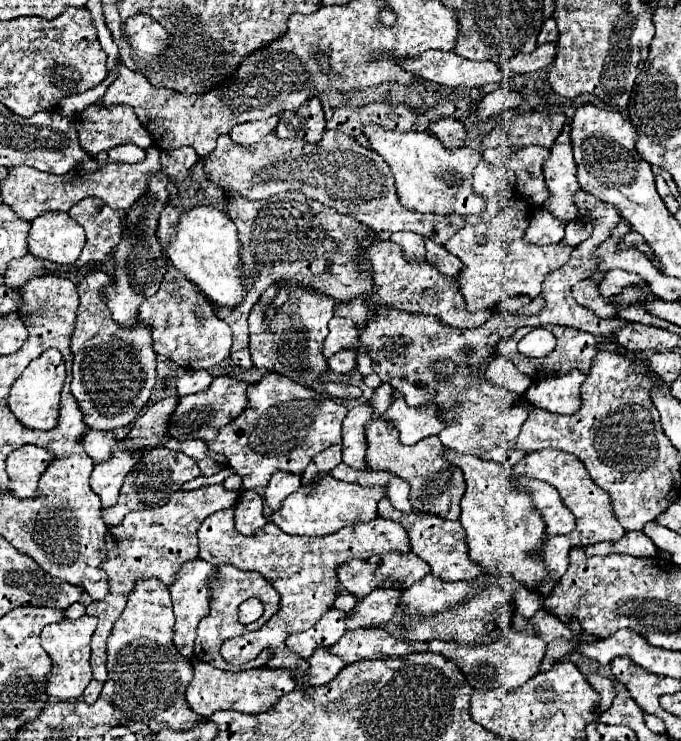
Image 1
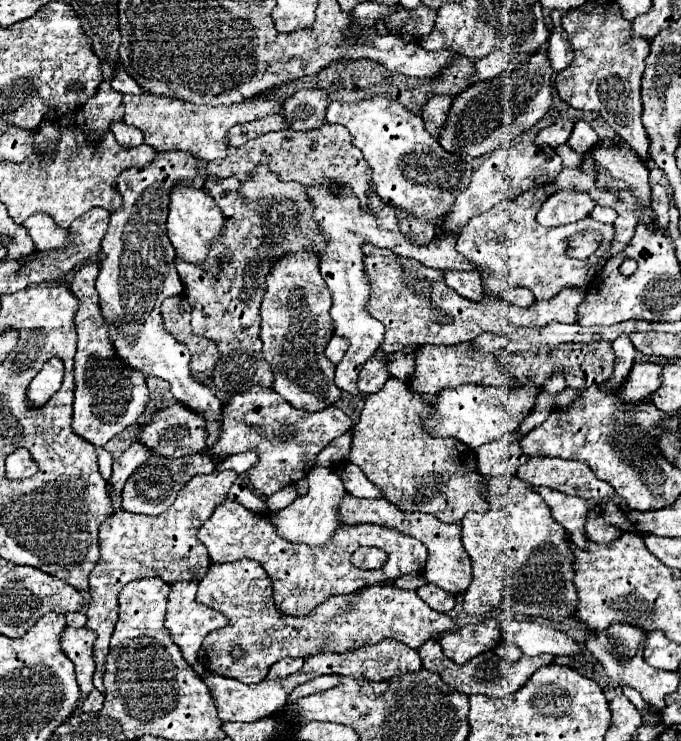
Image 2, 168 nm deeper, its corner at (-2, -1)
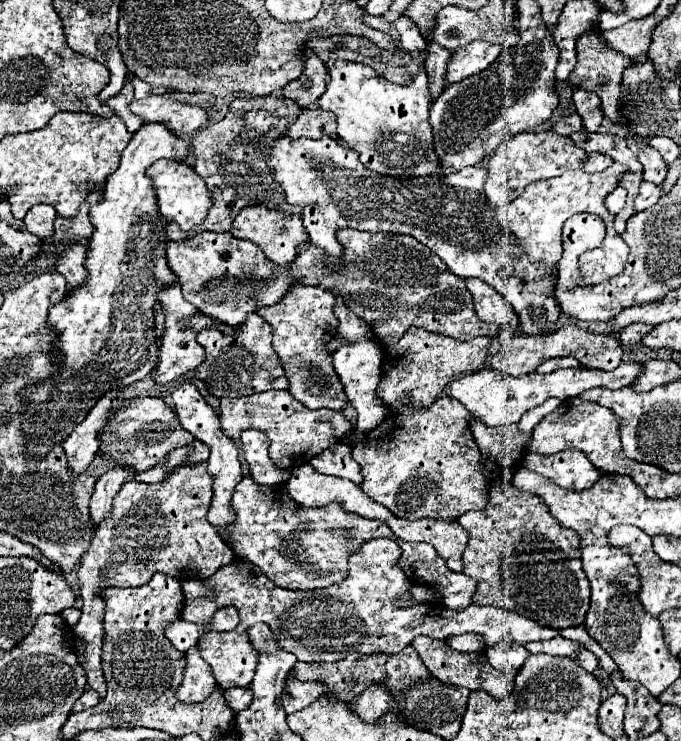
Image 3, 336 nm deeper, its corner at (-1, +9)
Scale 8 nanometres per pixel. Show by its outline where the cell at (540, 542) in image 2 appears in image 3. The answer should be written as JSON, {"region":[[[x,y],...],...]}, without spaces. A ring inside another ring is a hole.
{"region":[[[511,482],[491,484],[489,506],[481,512],[467,512],[457,522],[469,532],[463,572],[477,580],[475,604],[519,612],[559,630],[585,622],[589,582],[581,568],[579,536],[575,530],[559,526],[537,494],[521,492]]]}

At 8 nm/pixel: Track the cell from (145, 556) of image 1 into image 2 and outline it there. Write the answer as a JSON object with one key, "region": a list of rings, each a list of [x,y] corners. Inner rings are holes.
{"region":[[[214,470],[210,474],[194,476],[186,484],[186,488],[178,492],[178,500],[174,500],[174,504],[160,516],[130,514],[126,510],[120,510],[110,514],[100,526],[100,560],[90,572],[90,606],[86,612],[86,626],[96,632],[93,647],[96,672],[93,675],[93,684],[98,692],[104,694],[104,662],[108,656],[108,642],[118,620],[120,590],[136,578],[150,576],[158,576],[166,584],[174,584],[178,580],[200,582],[210,570],[212,560],[206,546],[198,540],[198,530],[212,516],[216,506],[226,498],[236,478],[238,474],[232,470]]]}

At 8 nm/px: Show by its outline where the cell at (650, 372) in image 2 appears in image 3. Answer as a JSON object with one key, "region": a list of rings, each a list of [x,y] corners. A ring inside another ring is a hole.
{"region":[[[621,362],[615,370],[603,372],[603,370],[585,370],[585,368],[567,368],[567,370],[555,370],[551,374],[527,374],[521,378],[513,378],[509,374],[503,374],[493,368],[485,368],[473,374],[465,374],[449,384],[449,394],[457,398],[471,414],[471,420],[479,420],[485,426],[505,426],[505,424],[517,424],[521,414],[529,408],[545,402],[551,396],[557,396],[561,400],[579,396],[591,388],[603,386],[603,388],[623,388],[631,386],[635,378],[639,376],[639,370],[643,368],[641,362]]]}

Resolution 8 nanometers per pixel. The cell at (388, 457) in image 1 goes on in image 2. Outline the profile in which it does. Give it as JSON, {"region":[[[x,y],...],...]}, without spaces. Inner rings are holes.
{"region":[[[390,378],[390,380],[382,386],[382,390],[378,390],[378,392],[366,396],[366,404],[364,404],[364,408],[362,408],[360,422],[358,422],[358,424],[354,426],[354,430],[352,430],[354,440],[352,440],[350,462],[356,464],[356,466],[360,466],[362,472],[366,474],[366,478],[368,478],[368,480],[382,492],[382,498],[388,500],[388,502],[392,502],[394,506],[398,506],[402,512],[424,512],[424,514],[436,516],[436,518],[442,520],[442,522],[448,522],[448,524],[460,524],[460,520],[464,518],[466,512],[488,512],[488,504],[486,504],[486,496],[484,496],[484,494],[486,494],[486,488],[484,488],[486,480],[484,480],[484,476],[478,472],[476,452],[474,452],[470,446],[466,446],[464,442],[460,442],[460,440],[456,440],[456,438],[434,438],[434,436],[430,436],[430,434],[424,430],[422,422],[424,422],[432,412],[434,412],[432,406],[424,402],[424,396],[422,396],[422,394],[414,394],[414,392],[408,390],[408,386],[406,386],[404,382],[400,382],[400,380],[396,380],[396,378]]]}

